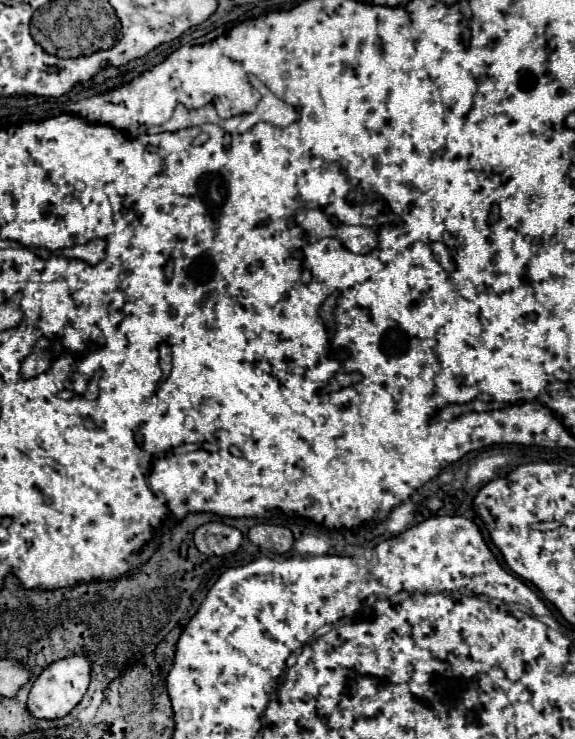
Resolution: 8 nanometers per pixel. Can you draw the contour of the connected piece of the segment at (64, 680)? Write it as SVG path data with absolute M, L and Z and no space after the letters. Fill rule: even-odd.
M86 653L61 659L46 666L30 690L28 708L30 708L32 716L44 718L44 720L54 720L54 718L66 716L82 700L82 696L90 684L90 672L92 672L92 662L88 660Z

